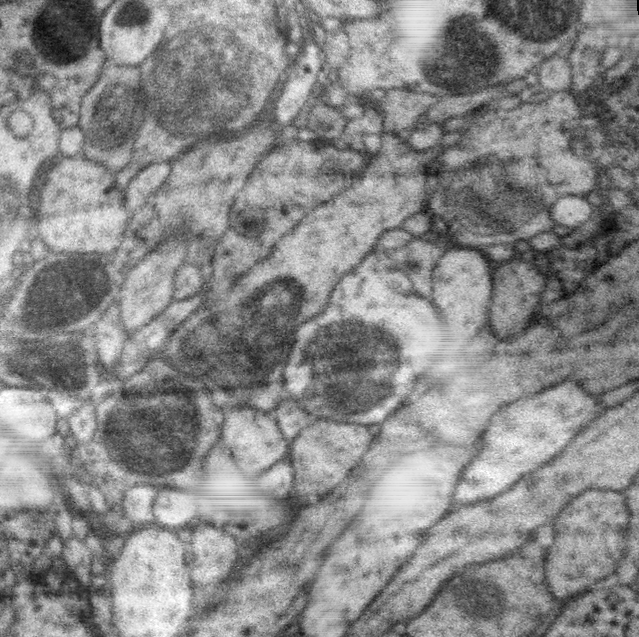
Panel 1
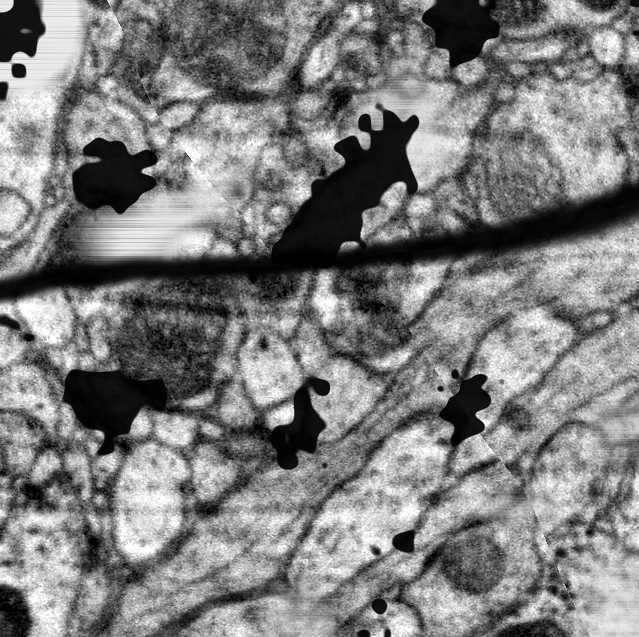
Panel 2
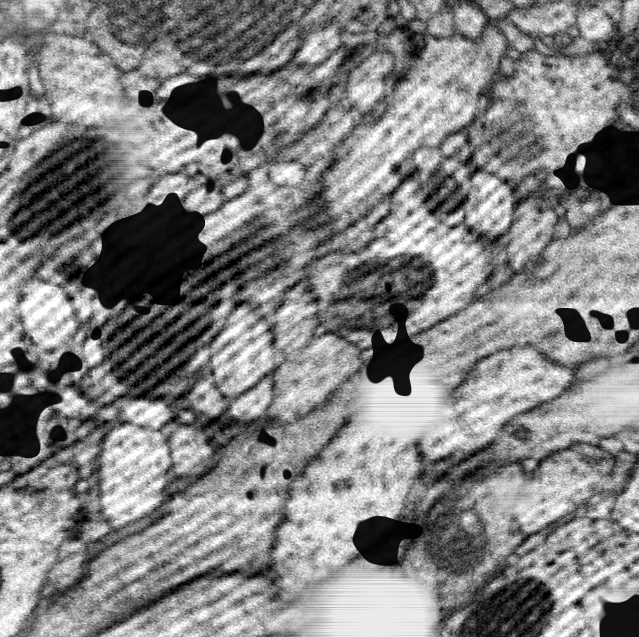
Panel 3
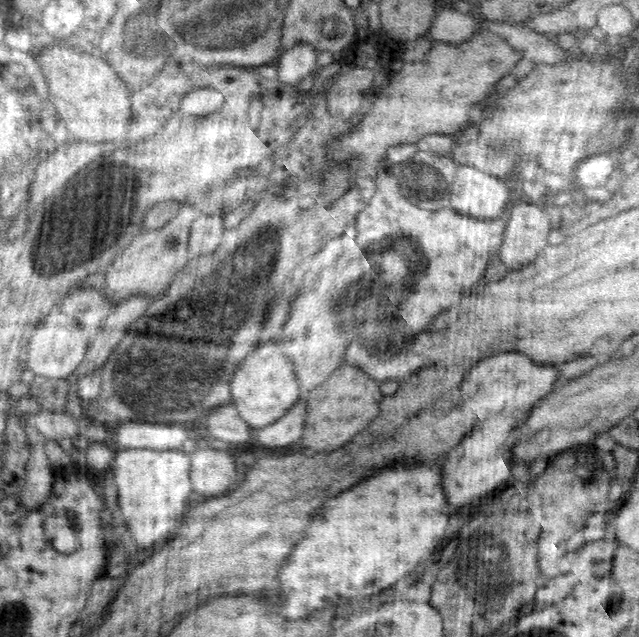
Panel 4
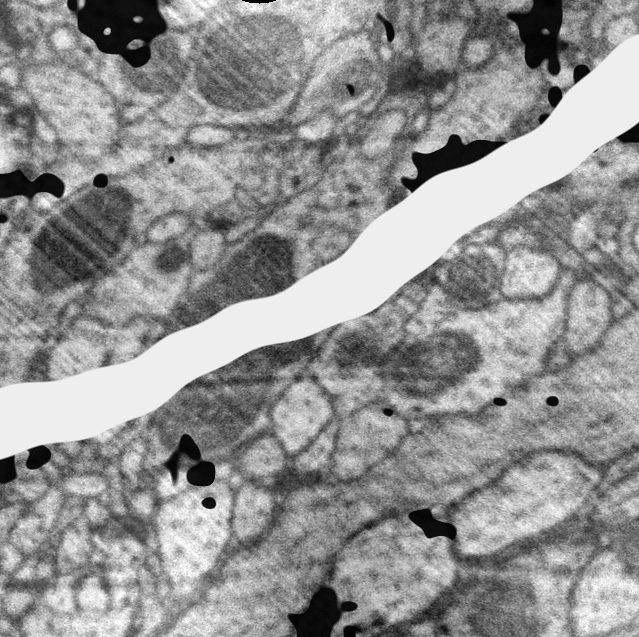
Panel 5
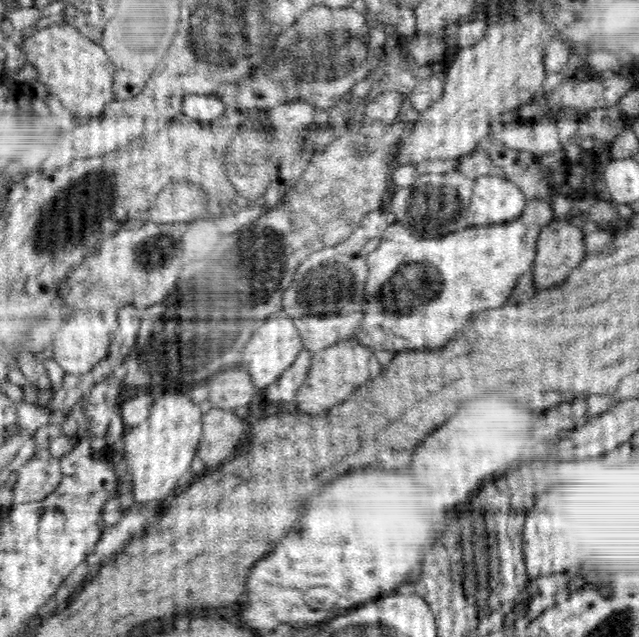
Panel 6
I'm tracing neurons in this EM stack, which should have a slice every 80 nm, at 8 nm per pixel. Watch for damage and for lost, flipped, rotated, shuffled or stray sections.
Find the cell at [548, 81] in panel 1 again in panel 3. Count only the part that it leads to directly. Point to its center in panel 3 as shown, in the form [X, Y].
[592, 24]

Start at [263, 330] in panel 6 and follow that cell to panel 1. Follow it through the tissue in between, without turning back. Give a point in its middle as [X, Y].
[254, 439]

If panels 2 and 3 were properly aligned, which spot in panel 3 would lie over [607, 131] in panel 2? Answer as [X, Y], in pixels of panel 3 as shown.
[591, 98]

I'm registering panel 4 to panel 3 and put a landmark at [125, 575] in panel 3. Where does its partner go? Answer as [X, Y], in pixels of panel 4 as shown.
[148, 608]

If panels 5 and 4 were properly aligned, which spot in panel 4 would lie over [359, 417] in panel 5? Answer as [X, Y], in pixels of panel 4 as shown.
[331, 385]

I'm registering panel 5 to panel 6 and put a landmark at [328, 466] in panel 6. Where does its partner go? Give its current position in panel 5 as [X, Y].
[356, 523]

